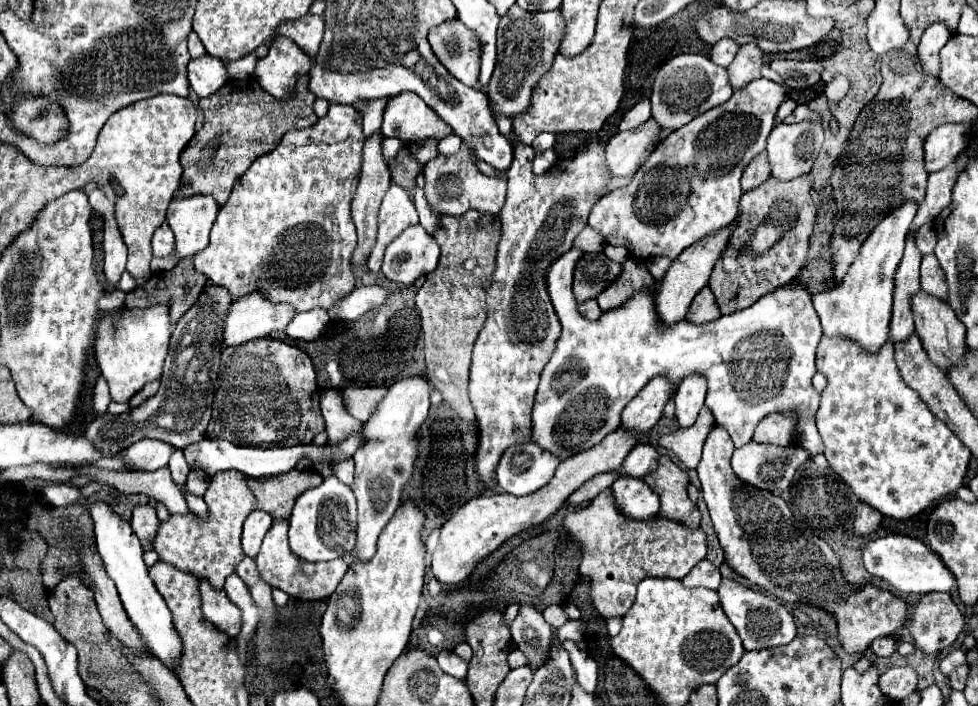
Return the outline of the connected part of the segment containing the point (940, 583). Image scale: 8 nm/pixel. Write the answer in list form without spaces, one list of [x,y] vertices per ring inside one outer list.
[[[889,534],[885,538],[877,538],[867,542],[863,548],[863,564],[871,576],[885,580],[893,590],[901,594],[927,594],[927,592],[953,592],[957,590],[957,580],[941,562],[941,558],[927,548],[917,538]]]

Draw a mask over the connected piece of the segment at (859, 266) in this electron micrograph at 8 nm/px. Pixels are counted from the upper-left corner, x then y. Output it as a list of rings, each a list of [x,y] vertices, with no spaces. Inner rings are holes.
[[[913,200],[903,202],[893,212],[889,212],[863,242],[843,282],[833,290],[825,290],[813,296],[813,306],[821,318],[821,326],[827,336],[853,340],[871,354],[879,352],[879,348],[889,340],[893,274],[901,262],[905,236],[909,232],[909,224],[915,218],[915,212],[917,212],[917,202]]]

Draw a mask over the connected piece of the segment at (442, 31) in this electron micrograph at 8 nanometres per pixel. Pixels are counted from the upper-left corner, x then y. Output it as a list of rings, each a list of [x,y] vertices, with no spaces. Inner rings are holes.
[[[459,20],[445,22],[429,32],[429,44],[445,68],[463,84],[477,86],[479,46],[475,34]]]

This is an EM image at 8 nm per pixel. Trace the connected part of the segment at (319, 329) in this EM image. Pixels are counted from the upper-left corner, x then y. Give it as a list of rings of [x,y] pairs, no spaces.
[[[307,310],[303,314],[295,314],[287,324],[285,334],[293,340],[315,340],[327,328],[329,316],[325,310]]]

